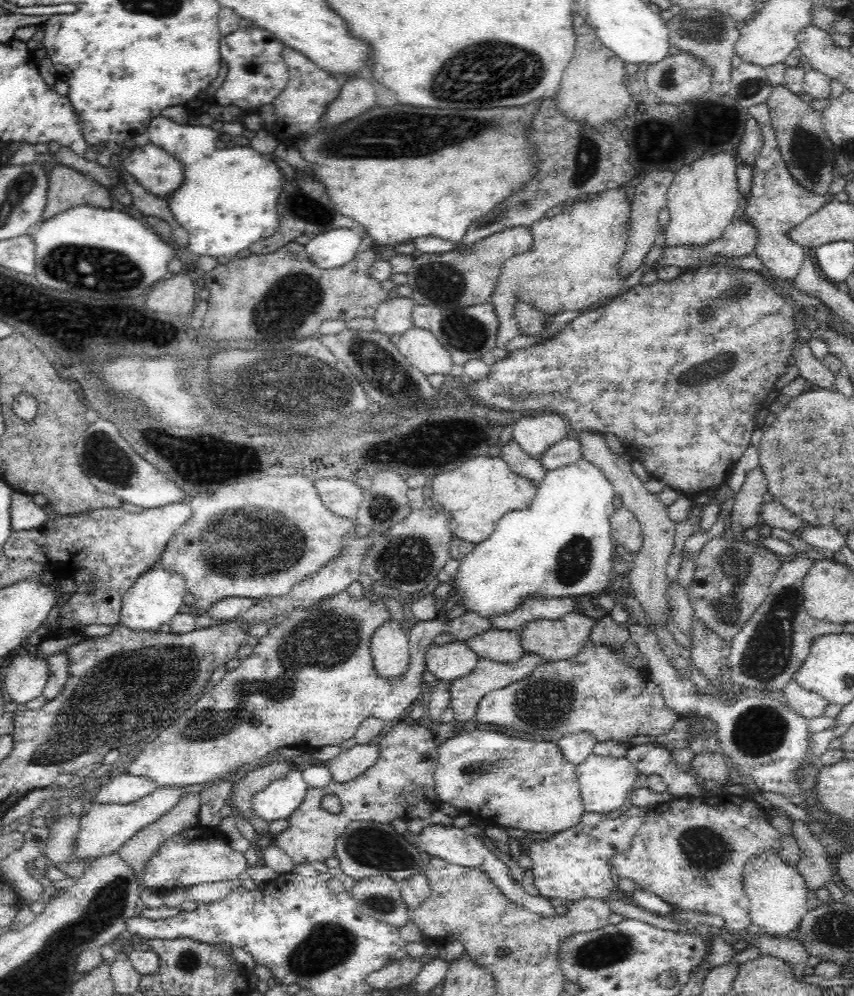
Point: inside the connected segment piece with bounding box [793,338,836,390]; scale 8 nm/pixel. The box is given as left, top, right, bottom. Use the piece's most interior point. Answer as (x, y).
(810, 368)

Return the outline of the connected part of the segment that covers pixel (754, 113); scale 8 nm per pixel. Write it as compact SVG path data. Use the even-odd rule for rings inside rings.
M760 103L747 109L749 116L756 120L762 131L763 147L760 156L756 158L756 162L752 166L753 183L751 193L745 200L747 208L743 218L747 224L753 226L759 235L759 242L755 247L754 254L764 263L765 272L770 272L771 276L778 277L782 281L794 281L801 270L805 252L801 245L790 240L788 232L792 228L796 228L798 224L804 223L804 220L815 214L818 209L823 208L830 197L828 194L822 196L812 194L792 178L779 151L770 113L768 113L768 105Z

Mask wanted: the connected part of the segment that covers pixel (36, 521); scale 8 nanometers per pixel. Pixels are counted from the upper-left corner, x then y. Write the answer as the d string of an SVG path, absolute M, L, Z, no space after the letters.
M14 491L12 497L10 524L13 531L37 529L46 522L44 507L34 504L32 496Z

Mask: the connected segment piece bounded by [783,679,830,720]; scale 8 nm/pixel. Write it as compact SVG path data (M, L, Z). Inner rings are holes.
M794 679L790 680L783 693L791 710L807 720L824 716L826 707L830 705L826 699L802 689Z

